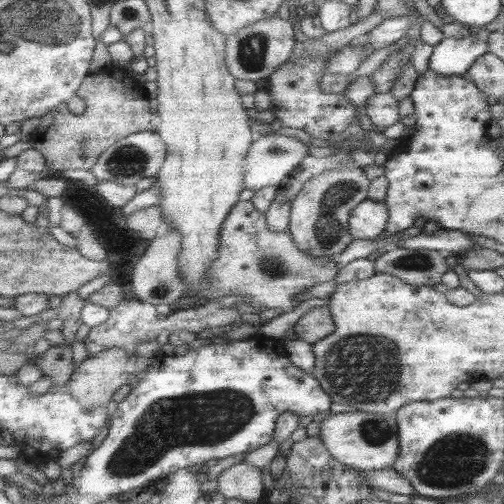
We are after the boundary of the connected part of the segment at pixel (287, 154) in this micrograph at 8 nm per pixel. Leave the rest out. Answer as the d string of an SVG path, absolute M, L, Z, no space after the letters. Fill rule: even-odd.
M280 132L268 134L268 136L255 136L253 144L248 148L246 157L242 164L244 170L244 188L252 191L258 191L266 186L280 186L296 168L309 156L309 149L304 142L296 138L284 136Z

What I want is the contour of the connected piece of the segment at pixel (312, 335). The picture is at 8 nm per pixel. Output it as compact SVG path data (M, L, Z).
M328 305L311 308L293 326L293 330L300 340L309 342L312 345L330 336L335 328L336 325Z

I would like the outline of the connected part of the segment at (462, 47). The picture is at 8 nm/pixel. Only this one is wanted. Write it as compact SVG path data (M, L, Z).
M473 30L466 38L443 39L433 48L428 68L438 76L466 76L474 61L487 52L487 32Z

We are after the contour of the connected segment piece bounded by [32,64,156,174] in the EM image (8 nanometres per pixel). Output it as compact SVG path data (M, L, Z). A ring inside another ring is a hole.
M114 64L89 74L78 87L76 95L86 103L82 114L74 115L66 103L60 104L39 119L32 136L35 138L32 149L44 156L47 173L90 171L100 154L114 142L136 132L154 130L156 118L146 97L144 84Z

